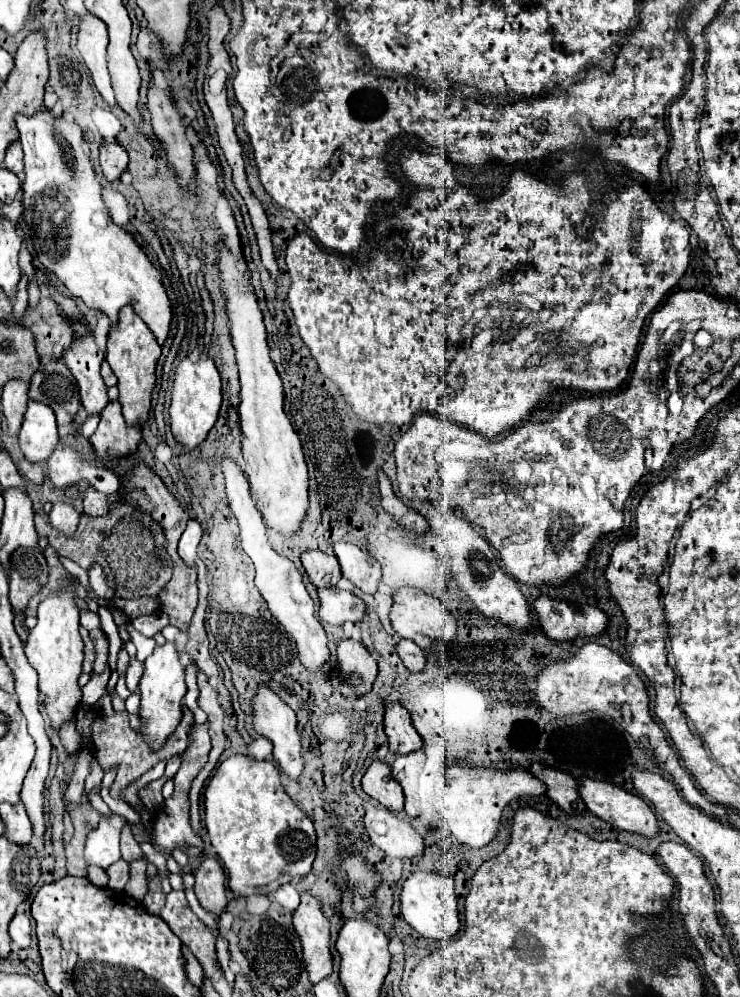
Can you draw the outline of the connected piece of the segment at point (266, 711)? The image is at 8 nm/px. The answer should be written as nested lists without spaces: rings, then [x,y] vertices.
[[[257,685],[255,697],[251,701],[251,709],[253,709],[253,729],[259,735],[269,737],[273,741],[273,745],[275,745],[275,749],[273,749],[275,763],[279,763],[279,767],[293,781],[297,781],[297,777],[303,771],[303,757],[301,757],[301,739],[299,739],[299,733],[297,733],[295,711],[281,697],[277,697],[269,687],[265,687],[265,685]]]

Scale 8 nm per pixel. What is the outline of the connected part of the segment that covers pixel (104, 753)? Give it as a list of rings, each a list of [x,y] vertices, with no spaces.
[[[185,709],[183,719],[181,719],[177,731],[173,733],[173,737],[169,739],[169,743],[165,743],[165,745],[161,747],[161,751],[149,751],[149,747],[145,745],[143,737],[129,727],[127,713],[115,713],[115,715],[111,715],[111,717],[99,713],[99,715],[95,717],[95,721],[93,721],[93,737],[91,737],[91,741],[93,741],[95,757],[99,759],[99,765],[101,765],[105,771],[111,769],[111,767],[117,767],[117,779],[115,779],[115,783],[113,783],[113,787],[111,787],[111,797],[117,799],[117,797],[119,797],[117,793],[119,793],[123,787],[127,787],[127,785],[133,783],[137,777],[141,777],[145,771],[149,771],[157,761],[169,759],[169,757],[173,757],[173,755],[181,755],[183,749],[187,747],[187,737],[189,737],[191,725],[193,725],[193,713],[191,713],[189,709]]]

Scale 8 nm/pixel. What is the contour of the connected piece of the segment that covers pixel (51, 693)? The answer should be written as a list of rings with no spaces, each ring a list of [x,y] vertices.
[[[71,585],[63,593],[49,595],[39,605],[39,621],[35,629],[31,629],[25,645],[25,657],[39,675],[39,693],[43,695],[43,709],[49,715],[55,731],[59,731],[61,725],[69,723],[75,717],[77,705],[81,701],[81,687],[77,681],[83,673],[83,639],[79,635],[79,607],[75,605],[73,597],[77,595]]]

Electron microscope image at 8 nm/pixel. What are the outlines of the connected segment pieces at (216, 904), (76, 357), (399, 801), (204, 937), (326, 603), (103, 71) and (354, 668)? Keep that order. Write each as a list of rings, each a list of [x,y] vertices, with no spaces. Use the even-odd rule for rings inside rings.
[[[205,857],[201,863],[201,869],[195,873],[195,895],[201,903],[201,907],[215,917],[223,913],[227,907],[225,897],[225,873],[217,859]]]
[[[73,323],[75,343],[65,353],[65,363],[79,385],[79,395],[87,415],[99,415],[107,405],[107,385],[101,379],[99,367],[105,353],[95,345],[93,331],[87,323]]]
[[[373,761],[367,769],[367,773],[361,779],[361,787],[363,791],[377,799],[381,805],[385,805],[391,811],[403,811],[405,799],[403,799],[403,789],[399,787],[399,783],[391,777],[391,769],[389,765],[381,763],[381,761]]]
[[[173,891],[159,915],[169,925],[169,929],[181,939],[181,943],[187,945],[191,949],[191,953],[199,959],[205,975],[211,981],[219,981],[223,977],[223,971],[217,963],[215,935],[189,909],[185,893]]]
[[[339,587],[319,589],[319,601],[321,601],[319,619],[323,623],[331,625],[343,625],[347,621],[357,623],[365,615],[365,603],[351,591],[343,591]]]
[[[91,13],[83,15],[81,23],[79,23],[77,49],[83,55],[87,67],[93,75],[95,87],[99,89],[103,99],[109,105],[115,105],[117,101],[115,101],[115,93],[113,93],[113,87],[111,87],[109,69],[107,69],[107,41],[109,41],[107,25]]]
[[[345,639],[337,645],[337,657],[339,669],[331,677],[333,687],[345,697],[361,697],[369,693],[377,677],[377,661],[371,657],[365,645]]]

